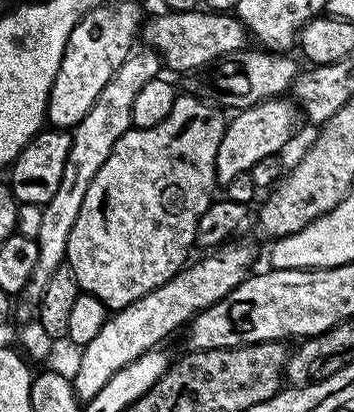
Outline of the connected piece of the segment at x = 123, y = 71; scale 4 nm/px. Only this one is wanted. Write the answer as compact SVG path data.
M152 48L134 49L123 60L119 72L107 80L103 92L99 92L99 100L91 104L91 112L83 116L78 126L74 126L71 133L71 152L67 152L67 165L63 168L63 180L59 180L59 189L55 197L40 207L41 219L37 222L35 237L39 244L39 260L35 264L35 272L31 276L29 286L24 290L24 297L29 297L33 304L41 301L43 288L47 280L51 280L53 273L65 262L67 252L67 236L71 236L71 228L75 228L75 219L79 217L79 208L83 204L83 196L87 196L87 188L91 180L95 180L95 172L103 168L107 156L115 148L119 136L123 136L133 126L131 108L135 104L135 96L139 96L143 84L155 80L162 73L163 63L156 50Z

